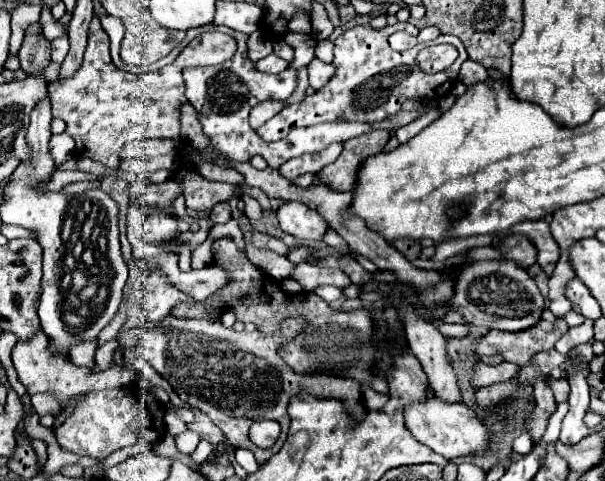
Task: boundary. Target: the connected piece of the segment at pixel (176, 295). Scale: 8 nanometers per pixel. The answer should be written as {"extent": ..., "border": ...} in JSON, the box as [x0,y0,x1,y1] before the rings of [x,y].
{"extent":[144,273,192,321],"border":[[[152,273],[146,277],[152,279],[150,285],[144,287],[144,301],[146,301],[146,321],[160,321],[164,319],[170,309],[178,301],[192,301],[192,297],[184,295],[182,291],[174,289],[162,275]]]}

